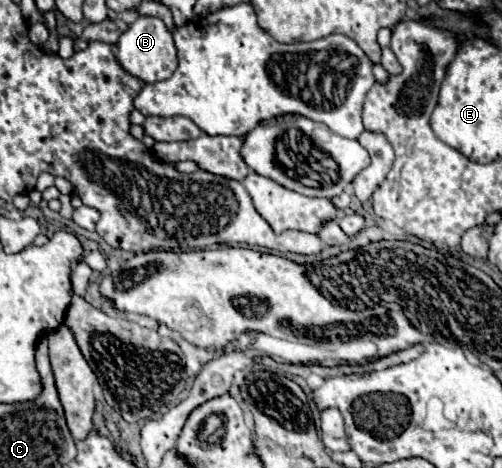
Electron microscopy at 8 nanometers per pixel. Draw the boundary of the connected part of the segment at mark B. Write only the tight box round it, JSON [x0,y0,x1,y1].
[116,16,178,82]

